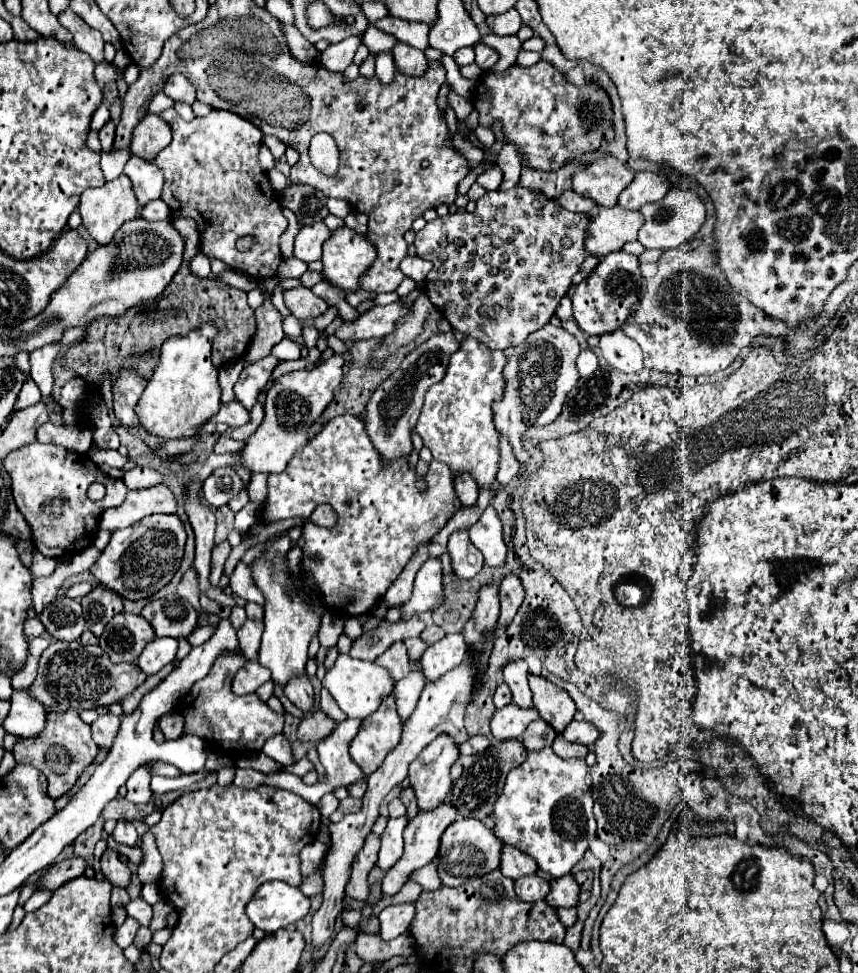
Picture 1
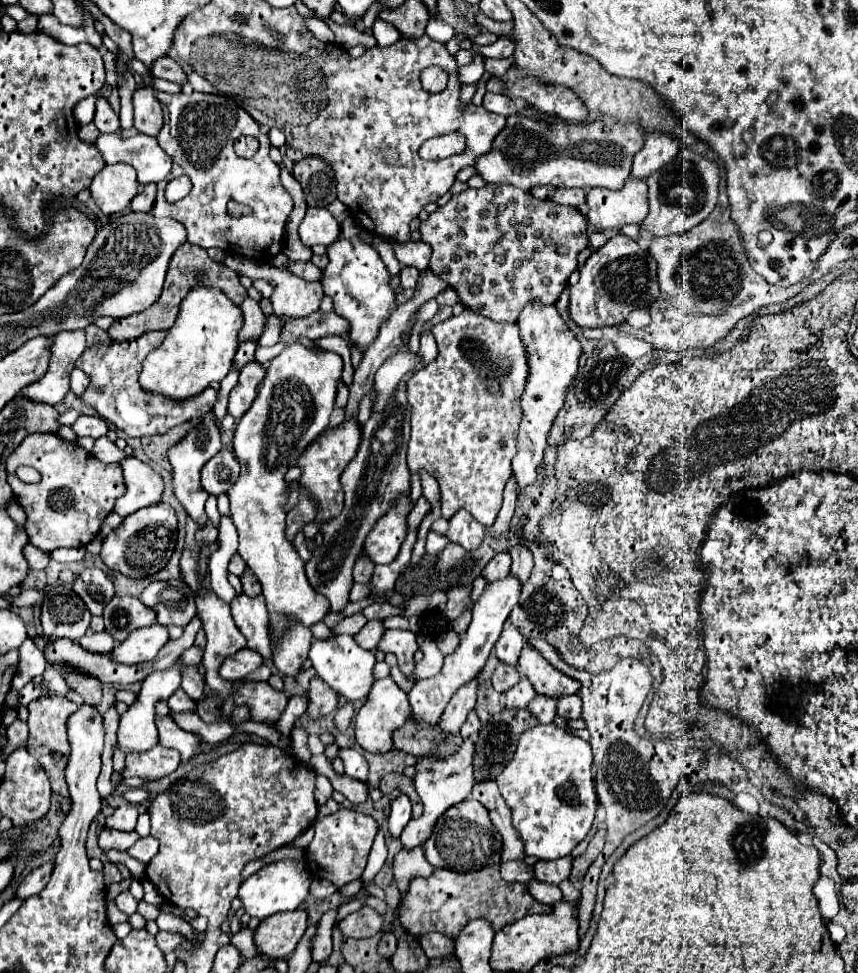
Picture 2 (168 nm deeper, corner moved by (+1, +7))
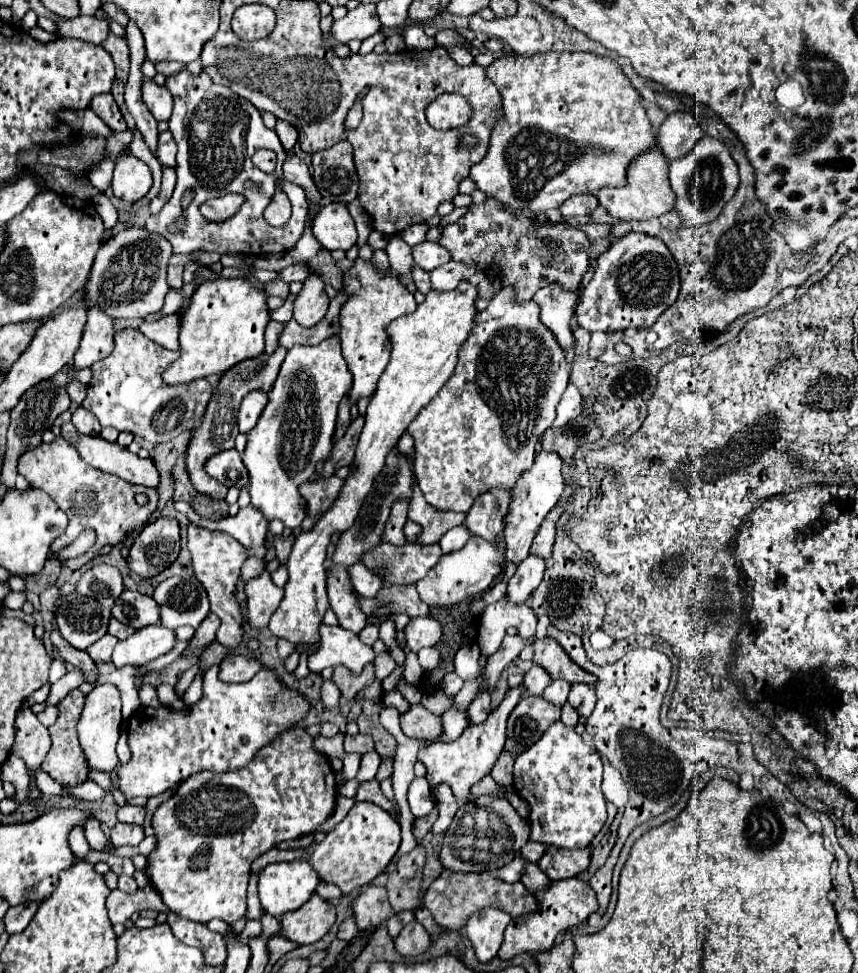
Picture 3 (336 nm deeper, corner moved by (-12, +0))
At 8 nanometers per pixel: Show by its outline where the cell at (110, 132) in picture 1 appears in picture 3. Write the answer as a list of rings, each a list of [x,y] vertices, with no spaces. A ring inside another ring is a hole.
[[[111,93],[95,95],[91,99],[89,109],[95,111],[103,119],[103,123],[109,125],[113,131],[115,129],[127,129],[127,123],[125,123],[125,119],[123,119],[123,115],[121,115],[121,111],[119,111],[119,107],[117,107],[117,103],[115,103]]]

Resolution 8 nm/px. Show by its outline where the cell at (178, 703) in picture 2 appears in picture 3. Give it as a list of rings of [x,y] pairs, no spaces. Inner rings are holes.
[[[201,671],[195,675],[191,687],[187,689],[187,693],[185,693],[185,703],[193,705],[193,701],[199,701],[199,697],[201,697]]]

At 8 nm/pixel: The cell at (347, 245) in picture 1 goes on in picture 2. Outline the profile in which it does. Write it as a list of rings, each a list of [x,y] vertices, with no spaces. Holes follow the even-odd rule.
[[[358,236],[338,238],[328,246],[326,256],[330,262],[324,268],[322,278],[324,294],[334,300],[334,312],[350,322],[350,340],[356,346],[368,346],[376,338],[378,326],[390,316],[390,310],[394,310],[396,306],[394,290],[388,286],[390,274],[374,246],[362,242]]]

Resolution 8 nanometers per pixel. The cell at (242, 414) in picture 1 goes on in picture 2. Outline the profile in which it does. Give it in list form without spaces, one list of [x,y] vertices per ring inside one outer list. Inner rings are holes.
[[[146,332],[134,340],[110,342],[102,344],[100,348],[90,348],[76,360],[76,366],[90,376],[90,386],[82,394],[82,400],[92,408],[96,408],[106,422],[112,422],[126,436],[142,438],[152,434],[164,434],[186,420],[212,412],[214,404],[218,402],[218,392],[214,388],[206,388],[202,394],[198,394],[198,398],[190,398],[190,402],[166,402],[166,398],[146,398],[146,394],[142,394],[142,388],[138,386],[142,362],[148,356],[148,352],[152,352],[162,342],[162,338],[164,332]],[[158,400],[160,400],[160,418],[152,418],[150,412]]]

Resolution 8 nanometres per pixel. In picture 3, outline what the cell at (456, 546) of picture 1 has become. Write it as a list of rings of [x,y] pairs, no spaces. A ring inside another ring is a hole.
[[[495,487],[481,493],[473,507],[467,511],[465,527],[487,541],[497,541],[497,535],[503,531],[503,517],[511,505],[511,489]]]

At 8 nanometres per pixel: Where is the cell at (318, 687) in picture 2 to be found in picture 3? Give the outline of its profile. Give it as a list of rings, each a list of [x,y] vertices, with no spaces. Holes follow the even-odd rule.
[[[369,663],[363,667],[363,673],[355,675],[351,673],[345,665],[337,665],[335,673],[333,673],[333,681],[337,683],[337,687],[341,689],[345,699],[355,699],[355,695],[369,683],[373,683],[375,679],[375,665]]]

